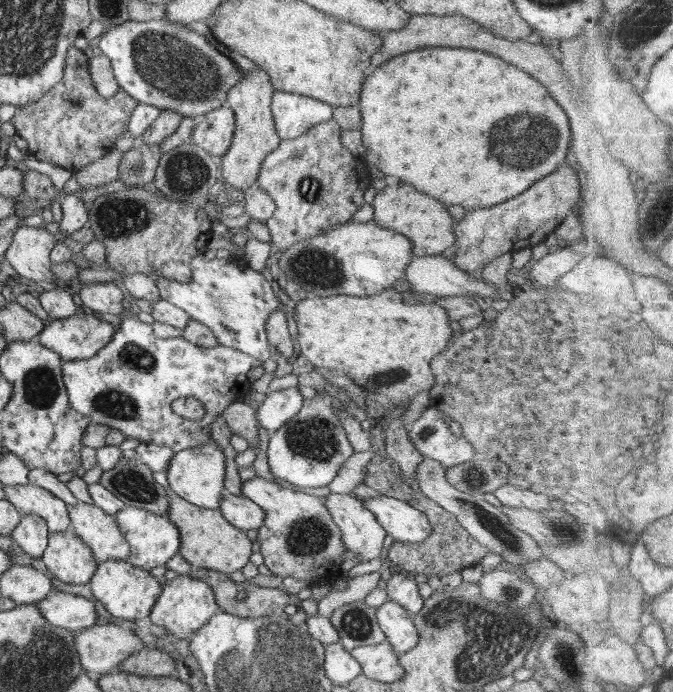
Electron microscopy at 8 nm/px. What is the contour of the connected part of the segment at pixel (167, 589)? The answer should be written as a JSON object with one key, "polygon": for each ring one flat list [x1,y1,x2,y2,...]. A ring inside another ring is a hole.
{"polygon":[[178,575,167,581,162,587,162,592,156,599,156,604,152,607,149,617,153,624,164,626,168,630,169,641,179,640,181,637,188,638,190,633,194,634,201,629,220,610,212,587,190,575]]}

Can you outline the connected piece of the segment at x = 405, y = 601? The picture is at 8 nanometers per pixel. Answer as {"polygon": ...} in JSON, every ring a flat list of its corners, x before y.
{"polygon":[[398,569,387,581,387,596,389,600,397,602,413,617,418,614,425,601,420,596,419,585,414,581,413,575]]}

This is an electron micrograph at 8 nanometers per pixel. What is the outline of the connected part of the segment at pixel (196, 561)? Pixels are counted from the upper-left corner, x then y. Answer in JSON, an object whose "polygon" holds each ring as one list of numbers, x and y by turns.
{"polygon":[[176,494,168,496,170,509,167,517,178,527,180,531,179,552,186,562,194,568,209,569,226,573,227,575,244,568,250,562,252,542,247,538,246,531,236,528,222,516,220,509,204,509]]}

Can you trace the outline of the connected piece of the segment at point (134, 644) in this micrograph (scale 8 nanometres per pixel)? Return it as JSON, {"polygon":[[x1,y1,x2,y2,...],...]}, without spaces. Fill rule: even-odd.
{"polygon":[[114,623,95,624,74,636,84,672,101,675,116,671,123,660,145,646,134,630]]}

